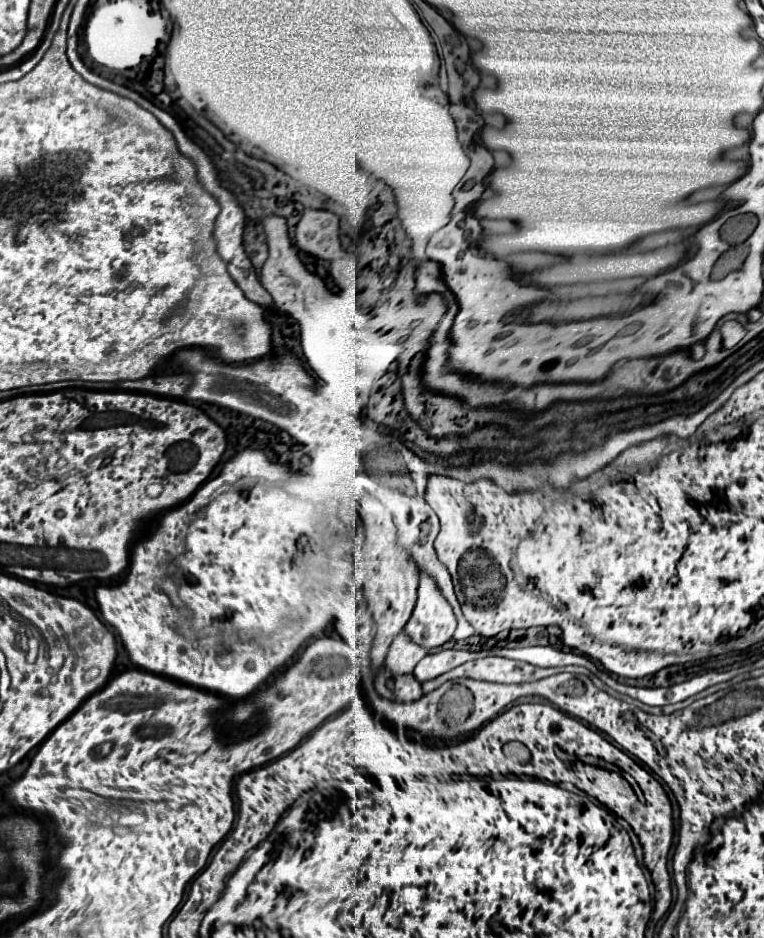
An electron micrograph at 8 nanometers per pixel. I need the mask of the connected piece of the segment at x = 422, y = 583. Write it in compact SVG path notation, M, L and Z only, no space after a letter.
M423 575L419 579L417 605L413 609L409 623L405 625L407 637L413 643L421 645L423 649L431 651L447 643L453 637L455 627L457 627L457 621L449 603L439 593L435 581Z

